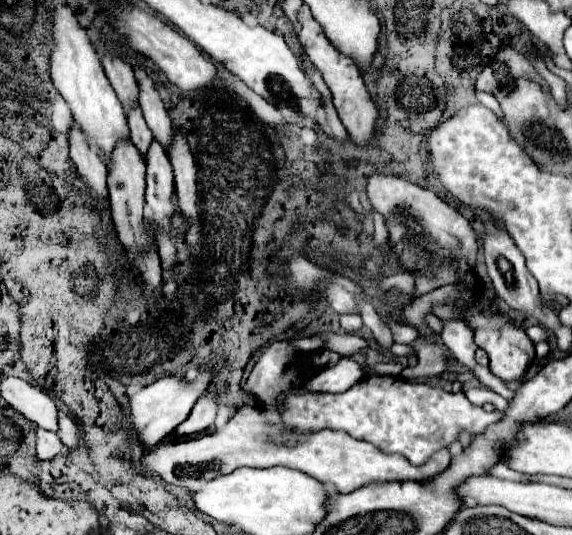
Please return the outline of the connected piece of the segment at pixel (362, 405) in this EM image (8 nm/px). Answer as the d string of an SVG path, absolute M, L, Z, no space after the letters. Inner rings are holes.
M368 376L342 394L292 392L284 404L286 410L282 412L282 420L288 428L304 432L322 428L344 430L358 440L372 442L382 452L402 454L412 464L424 464L432 452L448 448L458 440L460 430L468 430L476 436L502 418L498 410L486 412L474 406L462 392L450 394L428 384L400 380L400 376Z

